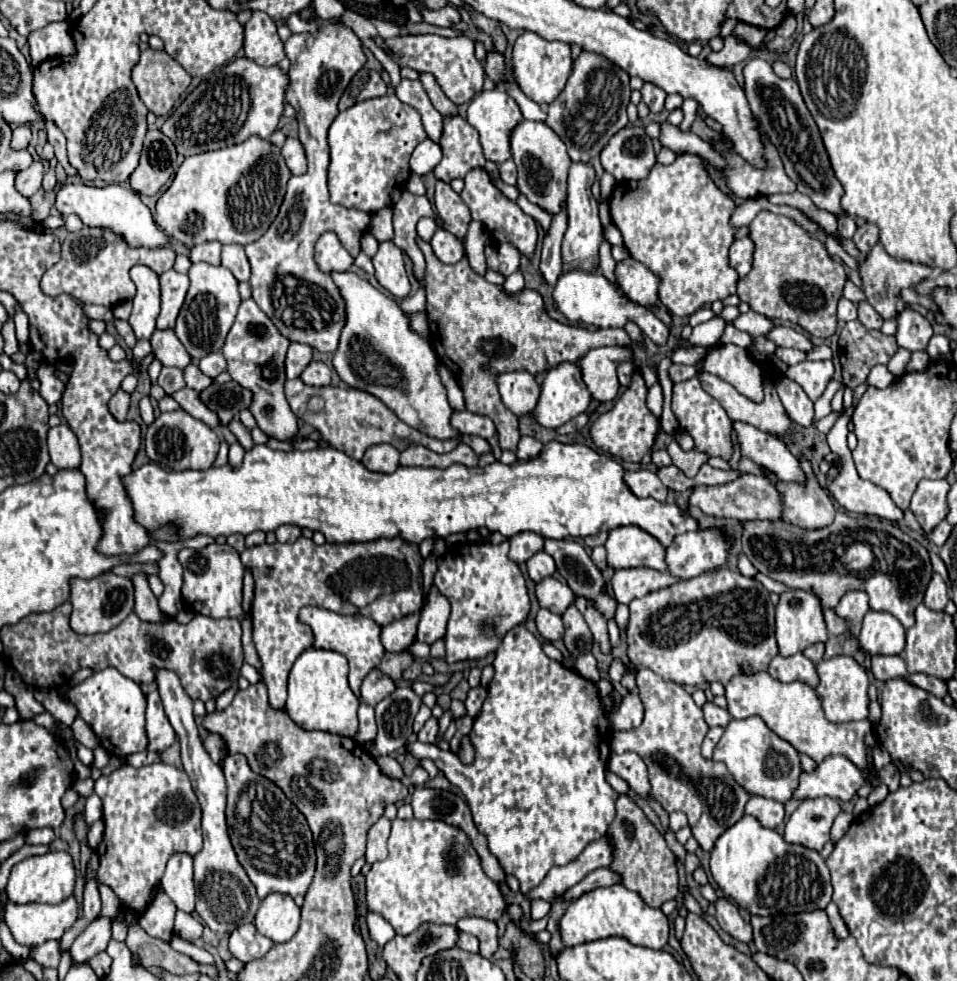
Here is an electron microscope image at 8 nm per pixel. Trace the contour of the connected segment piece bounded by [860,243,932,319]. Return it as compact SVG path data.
M878 243L866 257L866 263L860 265L860 275L862 275L862 289L868 297L868 303L882 315L882 319L892 319L898 317L904 311L904 303L898 297L898 291L904 287L912 287L916 283L920 283L922 279L926 279L932 273L932 267L922 265L922 263L912 263L912 261L898 261L892 255L886 253L886 249Z

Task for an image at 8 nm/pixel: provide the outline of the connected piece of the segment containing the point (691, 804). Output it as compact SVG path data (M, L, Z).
M650 669L636 671L636 685L646 709L644 721L634 731L614 733L612 749L628 749L644 759L654 799L668 813L686 813L692 835L704 851L710 851L714 841L744 815L750 793L734 781L724 763L702 757L700 745L708 733L708 725L702 709L682 685L662 681Z

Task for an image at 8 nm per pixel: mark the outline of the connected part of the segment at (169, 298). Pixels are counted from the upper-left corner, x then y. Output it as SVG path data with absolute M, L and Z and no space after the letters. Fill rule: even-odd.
M174 269L164 271L160 275L160 291L162 291L162 309L156 319L156 329L164 331L174 327L174 319L178 317L178 311L188 291L188 275L182 275Z

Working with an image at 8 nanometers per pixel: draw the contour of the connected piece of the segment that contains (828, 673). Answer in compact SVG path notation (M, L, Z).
M836 655L832 659L818 663L820 683L816 691L822 695L822 709L828 721L846 723L846 721L862 721L868 717L870 697L868 697L868 673L866 669L850 655Z

